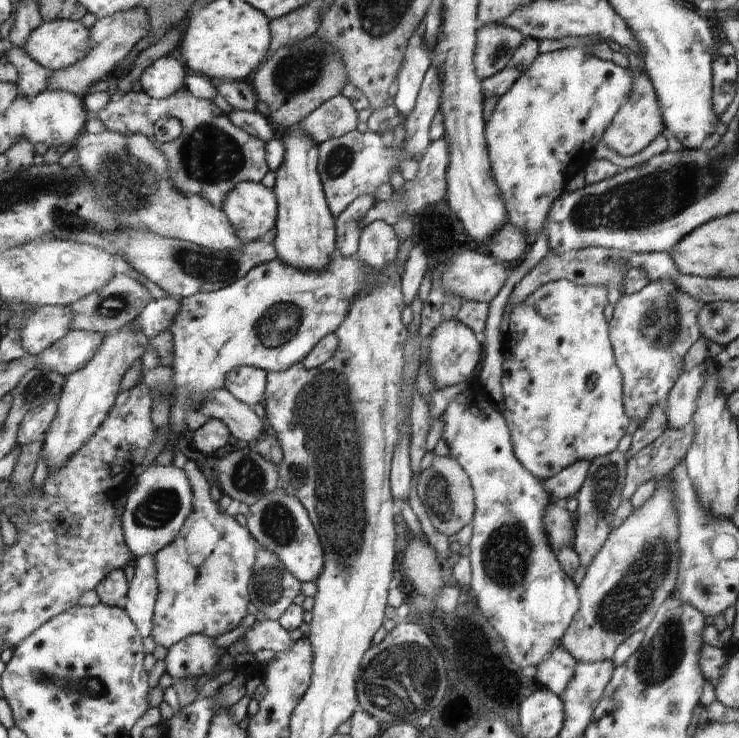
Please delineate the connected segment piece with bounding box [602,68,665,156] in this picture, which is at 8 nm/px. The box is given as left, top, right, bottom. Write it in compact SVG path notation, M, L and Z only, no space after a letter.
M643 68L630 70L633 72L634 86L630 92L628 102L620 106L620 110L616 112L616 116L612 122L604 130L602 140L614 152L618 152L620 156L634 156L641 150L644 150L652 140L662 133L664 126L664 118L661 112L660 101L657 98L656 89L653 82Z

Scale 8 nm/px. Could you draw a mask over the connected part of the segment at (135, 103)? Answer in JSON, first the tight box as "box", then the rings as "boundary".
{"box":[94,88,270,209],"boundary":[[[182,88],[176,94],[164,99],[155,99],[148,96],[144,91],[129,91],[126,94],[115,93],[111,96],[108,104],[102,110],[94,113],[104,123],[104,126],[112,132],[127,134],[145,134],[153,137],[153,124],[158,124],[159,117],[176,117],[182,124],[182,133],[171,142],[156,142],[157,148],[165,154],[169,162],[168,176],[173,181],[174,188],[185,194],[194,194],[205,197],[213,205],[224,209],[225,199],[228,194],[241,182],[252,181],[255,183],[264,182],[264,176],[270,173],[268,163],[268,150],[265,148],[265,141],[260,140],[258,135],[250,136],[245,129],[238,128],[230,120],[228,112],[218,102],[195,97],[188,88]]]}

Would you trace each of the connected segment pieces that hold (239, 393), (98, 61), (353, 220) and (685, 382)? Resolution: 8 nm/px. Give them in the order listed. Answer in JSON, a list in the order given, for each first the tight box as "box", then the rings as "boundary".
[{"box":[225,366,268,407],"boundary":[[[252,366],[234,368],[228,374],[225,387],[238,399],[249,407],[262,403],[265,398],[268,373]]]},{"box":[47,6,148,97],"boundary":[[[142,6],[134,9],[130,8],[126,12],[118,12],[116,15],[104,16],[98,18],[93,24],[90,40],[93,42],[93,48],[80,63],[73,64],[72,67],[62,69],[61,71],[52,71],[48,76],[47,90],[66,90],[75,95],[85,97],[88,90],[102,80],[106,74],[111,74],[118,66],[118,62],[132,50],[132,46],[148,34],[148,18],[146,18],[146,10]]]},{"box":[337,194,376,256],"boundary":[[[366,194],[364,196],[358,196],[353,203],[337,220],[337,247],[338,256],[354,256],[356,250],[358,250],[358,238],[360,238],[360,232],[362,232],[362,218],[364,218],[364,212],[368,212],[369,208],[372,208],[376,200]]]},{"box":[665,364,704,428],"boundary":[[[704,364],[685,369],[684,374],[674,383],[665,408],[669,428],[682,428],[690,422],[696,412],[696,398],[704,386],[704,370]]]}]

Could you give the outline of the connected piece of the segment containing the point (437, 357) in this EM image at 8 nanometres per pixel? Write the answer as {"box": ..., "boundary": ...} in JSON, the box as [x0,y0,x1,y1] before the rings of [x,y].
{"box":[426,318,482,389],"boundary":[[[457,318],[446,320],[446,322],[438,324],[438,328],[434,328],[434,332],[430,334],[427,342],[428,354],[426,354],[426,360],[428,360],[428,368],[434,376],[436,389],[464,382],[476,370],[476,366],[482,360],[482,346],[480,346],[476,337],[473,329],[468,328],[466,324],[462,324]]]}

